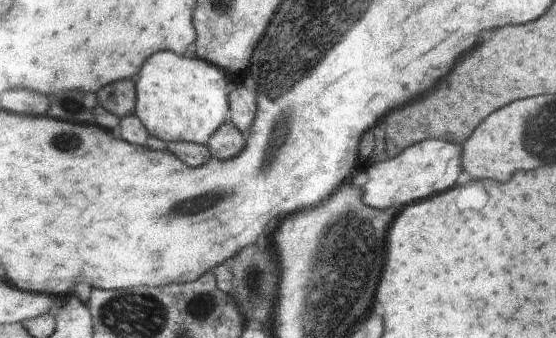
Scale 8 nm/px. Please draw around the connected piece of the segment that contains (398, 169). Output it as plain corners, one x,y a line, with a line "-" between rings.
429,139
422,141
422,143
411,145
400,155
387,160
375,161
365,168
368,181
361,187
362,201
372,207
372,209
384,211
384,209
390,209
392,205
398,205
398,207
403,208
412,202
425,200
437,193
445,192
456,187
456,179
458,179
458,175
462,172
461,160
462,145
458,145
458,143

